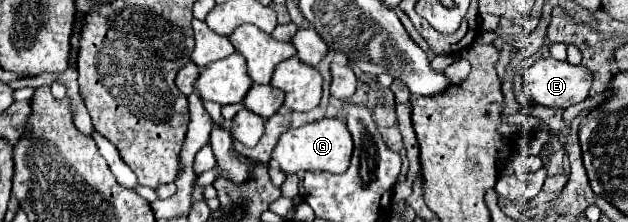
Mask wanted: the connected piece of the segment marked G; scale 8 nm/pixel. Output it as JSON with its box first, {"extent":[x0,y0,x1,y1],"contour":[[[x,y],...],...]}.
{"extent":[271,119,353,173],"contour":[[[321,119],[297,129],[287,129],[279,143],[275,145],[271,159],[275,159],[281,167],[283,173],[299,173],[299,171],[309,171],[309,169],[319,169],[327,173],[343,173],[349,167],[353,151],[353,141],[351,133],[347,131],[345,123],[339,119]]]}

